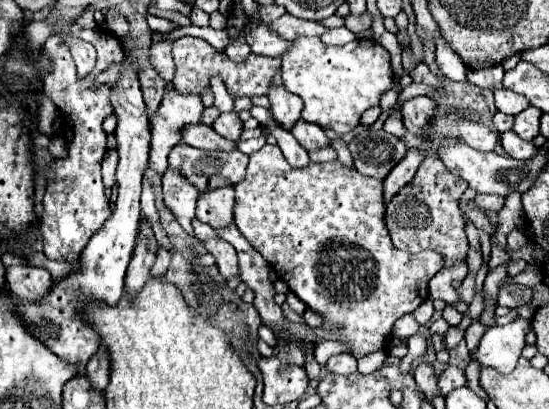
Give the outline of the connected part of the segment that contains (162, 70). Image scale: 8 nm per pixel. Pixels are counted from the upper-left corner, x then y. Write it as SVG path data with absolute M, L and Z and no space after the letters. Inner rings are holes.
M154 33L148 57L150 57L150 63L156 69L156 73L164 81L172 81L174 71L176 71L176 65L174 65L174 59L172 59L172 41L166 41L162 35L164 33Z

